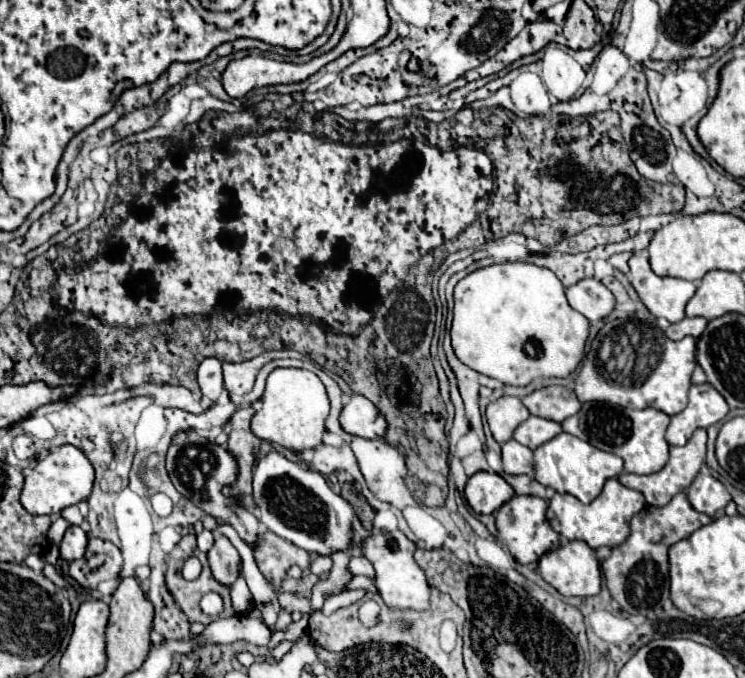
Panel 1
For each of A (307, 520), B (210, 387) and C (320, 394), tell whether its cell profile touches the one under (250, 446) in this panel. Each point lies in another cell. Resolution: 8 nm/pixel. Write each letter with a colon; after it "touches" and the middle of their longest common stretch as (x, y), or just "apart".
A: touches (251, 477)
B: apart
C: touches (252, 430)

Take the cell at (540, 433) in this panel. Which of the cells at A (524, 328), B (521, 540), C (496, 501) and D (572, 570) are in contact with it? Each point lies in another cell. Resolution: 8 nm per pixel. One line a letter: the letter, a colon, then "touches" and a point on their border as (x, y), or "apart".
A: apart
B: apart
C: apart
D: apart

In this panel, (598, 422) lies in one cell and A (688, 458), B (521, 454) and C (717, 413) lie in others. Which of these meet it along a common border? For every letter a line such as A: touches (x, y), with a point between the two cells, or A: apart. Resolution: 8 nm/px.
A: touches (651, 472)
B: apart
C: touches (665, 432)

